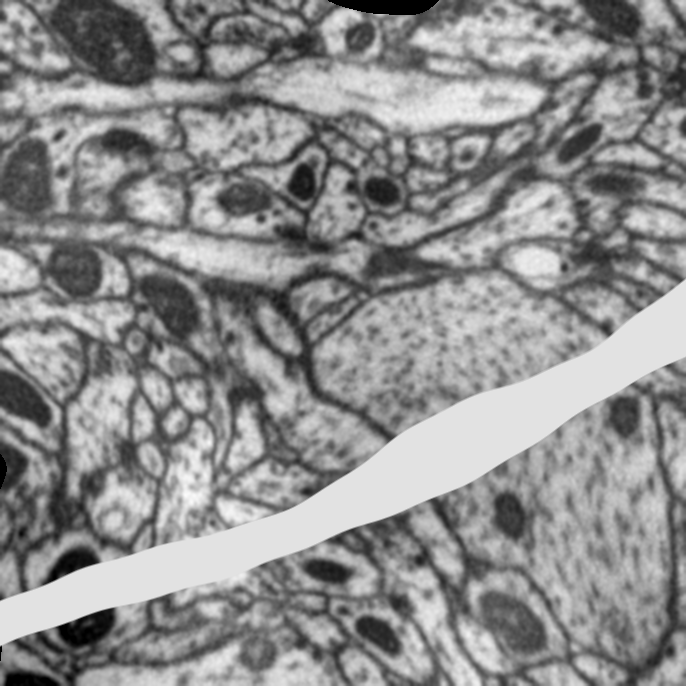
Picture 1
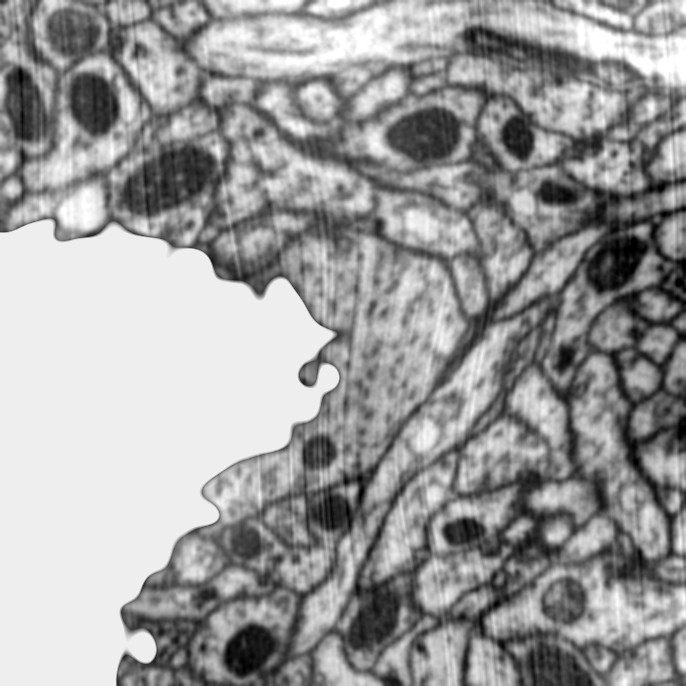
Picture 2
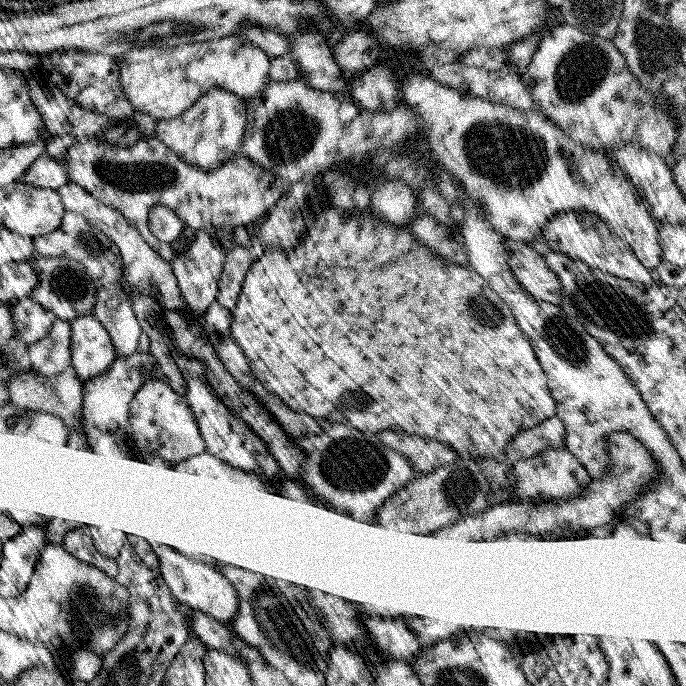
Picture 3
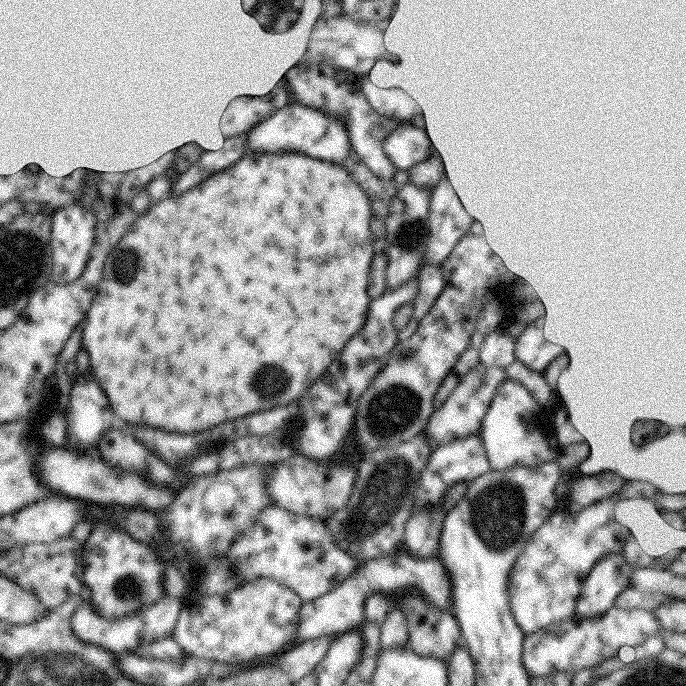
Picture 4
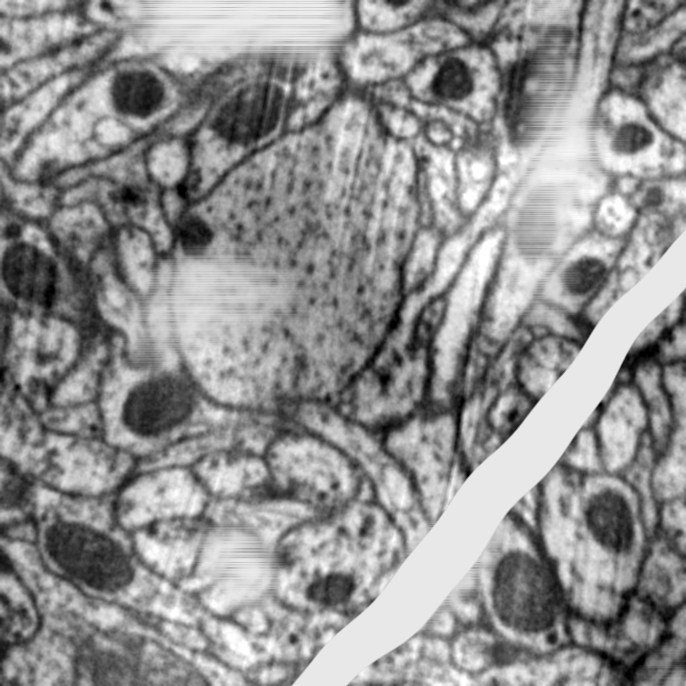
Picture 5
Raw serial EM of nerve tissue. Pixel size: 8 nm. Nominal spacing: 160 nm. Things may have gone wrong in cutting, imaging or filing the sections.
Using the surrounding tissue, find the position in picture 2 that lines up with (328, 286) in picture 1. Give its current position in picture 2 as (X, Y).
(479, 252)

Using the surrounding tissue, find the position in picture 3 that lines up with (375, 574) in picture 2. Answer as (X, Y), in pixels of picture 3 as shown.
(287, 598)

